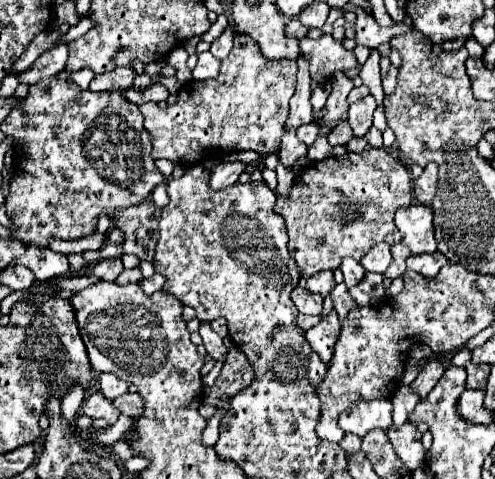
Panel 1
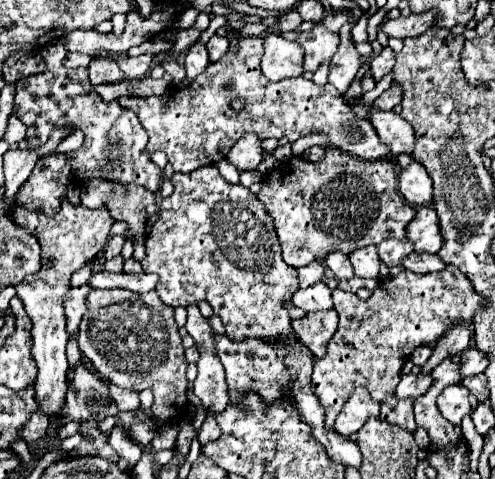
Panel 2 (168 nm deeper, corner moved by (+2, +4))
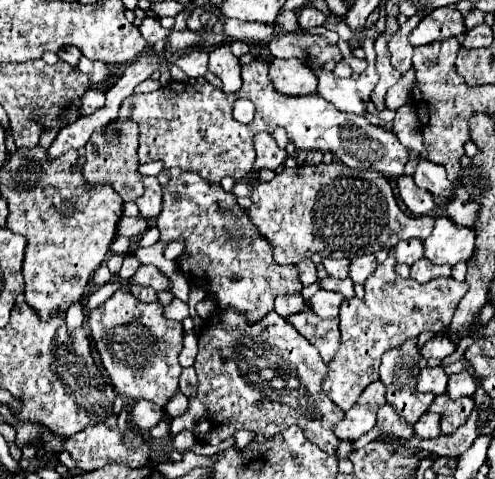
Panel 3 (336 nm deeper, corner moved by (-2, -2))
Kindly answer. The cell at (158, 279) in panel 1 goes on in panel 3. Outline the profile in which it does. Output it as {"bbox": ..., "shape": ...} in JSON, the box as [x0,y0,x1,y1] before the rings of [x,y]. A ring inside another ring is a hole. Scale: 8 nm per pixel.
{"bbox":[130,284,158,302],"shape":[[[132,284],[130,286],[130,290],[132,290],[132,294],[140,300],[140,302],[158,302],[158,296],[156,296],[156,292],[150,288],[150,286],[138,286],[138,284]]]}

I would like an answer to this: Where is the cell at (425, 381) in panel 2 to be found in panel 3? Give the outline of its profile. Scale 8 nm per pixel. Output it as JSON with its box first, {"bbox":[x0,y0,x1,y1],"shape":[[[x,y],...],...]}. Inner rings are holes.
{"bbox":[418,366,448,394],"shape":[[[442,366],[436,368],[424,368],[420,372],[420,380],[418,380],[418,390],[420,392],[432,392],[432,394],[444,394],[448,384],[448,376],[444,372]]]}

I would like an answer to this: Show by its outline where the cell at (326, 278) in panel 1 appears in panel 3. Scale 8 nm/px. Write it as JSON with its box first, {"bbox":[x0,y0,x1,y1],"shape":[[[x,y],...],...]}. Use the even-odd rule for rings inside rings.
{"bbox":[296,260,318,286],"shape":[[[302,260],[296,266],[298,266],[298,272],[300,272],[300,282],[304,286],[310,286],[310,284],[316,282],[318,276],[316,276],[316,266],[312,264],[312,260]]]}

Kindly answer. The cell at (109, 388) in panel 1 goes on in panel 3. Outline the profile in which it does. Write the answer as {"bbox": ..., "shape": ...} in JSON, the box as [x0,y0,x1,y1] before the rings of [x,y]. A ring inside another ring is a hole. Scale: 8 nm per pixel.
{"bbox":[130,400,164,432],"shape":[[[136,400],[134,408],[132,408],[132,416],[130,416],[130,422],[134,426],[138,426],[140,430],[148,432],[150,428],[154,428],[160,420],[164,418],[164,410],[160,406],[156,406],[154,402],[148,402],[148,400]],[[138,404],[144,404],[142,408]]]}

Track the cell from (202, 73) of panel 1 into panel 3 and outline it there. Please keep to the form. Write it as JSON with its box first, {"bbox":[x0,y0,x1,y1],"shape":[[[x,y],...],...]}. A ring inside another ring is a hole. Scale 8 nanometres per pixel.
{"bbox":[174,50,208,78],"shape":[[[188,50],[188,54],[178,56],[174,62],[188,78],[200,78],[208,72],[208,52],[206,50]]]}

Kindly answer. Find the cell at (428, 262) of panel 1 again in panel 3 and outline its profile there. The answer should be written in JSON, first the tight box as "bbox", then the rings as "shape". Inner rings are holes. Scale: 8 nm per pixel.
{"bbox":[410,258,452,282],"shape":[[[420,258],[418,262],[412,264],[410,278],[414,278],[416,282],[428,282],[438,276],[450,276],[450,272],[452,272],[452,266],[436,266],[436,264],[428,262],[426,258]]]}

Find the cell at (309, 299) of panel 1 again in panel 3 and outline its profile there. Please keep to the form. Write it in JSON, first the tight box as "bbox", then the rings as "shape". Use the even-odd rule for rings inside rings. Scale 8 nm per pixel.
{"bbox":[308,290,344,318],"shape":[[[318,290],[308,304],[312,306],[312,310],[320,316],[320,318],[338,318],[340,312],[340,304],[344,302],[342,294],[336,292],[326,292],[326,290]]]}

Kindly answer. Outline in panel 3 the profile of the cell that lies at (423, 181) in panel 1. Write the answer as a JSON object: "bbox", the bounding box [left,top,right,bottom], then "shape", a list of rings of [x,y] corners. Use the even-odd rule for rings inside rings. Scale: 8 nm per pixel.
{"bbox":[396,174,434,216],"shape":[[[404,174],[396,180],[398,184],[398,194],[402,198],[402,202],[406,204],[406,208],[414,214],[414,216],[424,216],[428,212],[434,210],[434,202],[432,202],[432,196],[428,192],[424,192],[422,188],[418,188],[414,184],[414,178]]]}

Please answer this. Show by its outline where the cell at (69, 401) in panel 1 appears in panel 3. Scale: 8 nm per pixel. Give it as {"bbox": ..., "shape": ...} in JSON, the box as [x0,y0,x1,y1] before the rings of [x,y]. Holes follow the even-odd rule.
{"bbox":[66,298,84,330],"shape":[[[80,298],[80,302],[74,302],[74,304],[68,306],[68,310],[66,310],[66,324],[68,324],[70,330],[74,330],[74,328],[84,324],[84,304],[82,304],[82,298]]]}

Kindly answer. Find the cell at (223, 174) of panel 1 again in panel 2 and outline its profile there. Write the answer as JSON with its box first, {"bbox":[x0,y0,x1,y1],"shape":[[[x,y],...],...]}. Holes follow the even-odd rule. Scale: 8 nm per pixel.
{"bbox":[228,134,262,172],"shape":[[[246,134],[242,136],[232,150],[228,152],[228,162],[234,164],[238,168],[238,172],[244,170],[256,170],[258,164],[262,162],[262,148],[260,148],[260,140],[254,134]]]}

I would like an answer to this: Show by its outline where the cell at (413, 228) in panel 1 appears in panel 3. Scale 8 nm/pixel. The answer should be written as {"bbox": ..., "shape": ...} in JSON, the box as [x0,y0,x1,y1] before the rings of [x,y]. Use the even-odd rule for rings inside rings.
{"bbox":[424,218,476,264],"shape":[[[436,218],[432,234],[424,240],[424,256],[434,264],[458,264],[472,258],[476,232],[454,224],[450,218]]]}

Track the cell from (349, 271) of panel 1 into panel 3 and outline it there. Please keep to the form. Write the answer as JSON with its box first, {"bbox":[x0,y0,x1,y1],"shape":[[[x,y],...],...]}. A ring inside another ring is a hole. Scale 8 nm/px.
{"bbox":[322,258,348,278],"shape":[[[322,258],[322,266],[326,272],[334,278],[346,278],[348,276],[348,260],[334,260],[334,258]]]}

